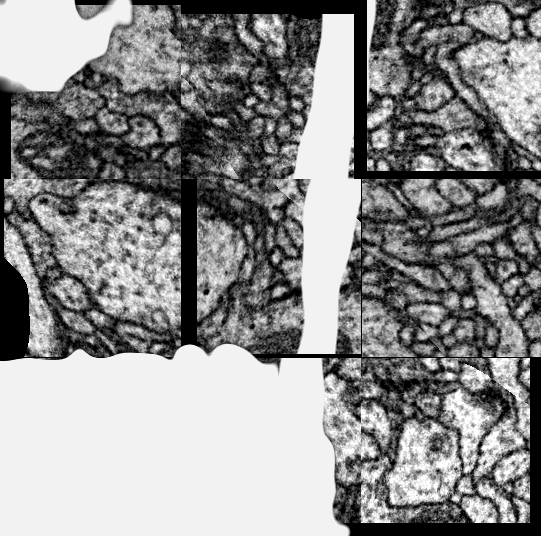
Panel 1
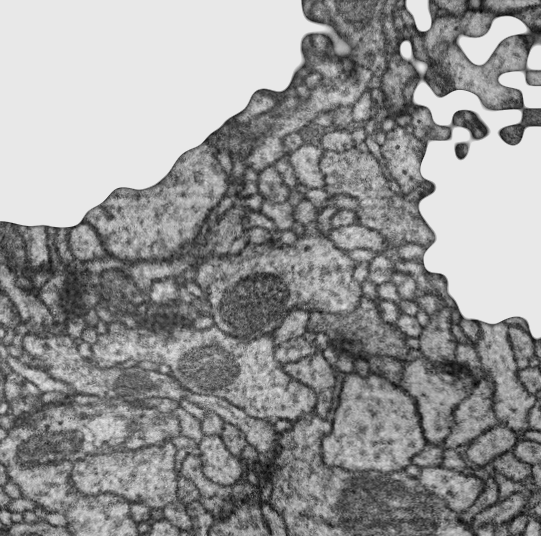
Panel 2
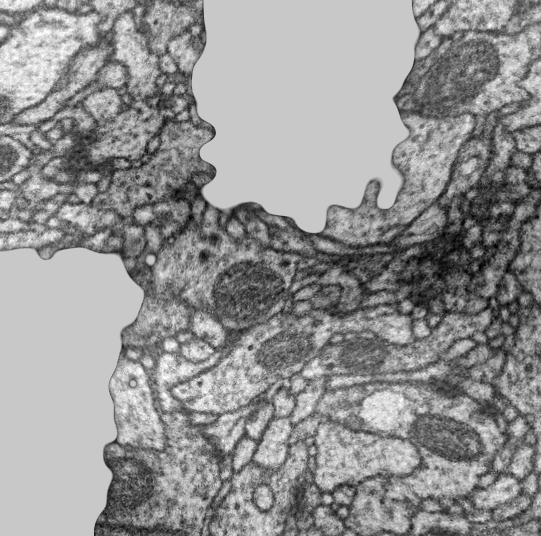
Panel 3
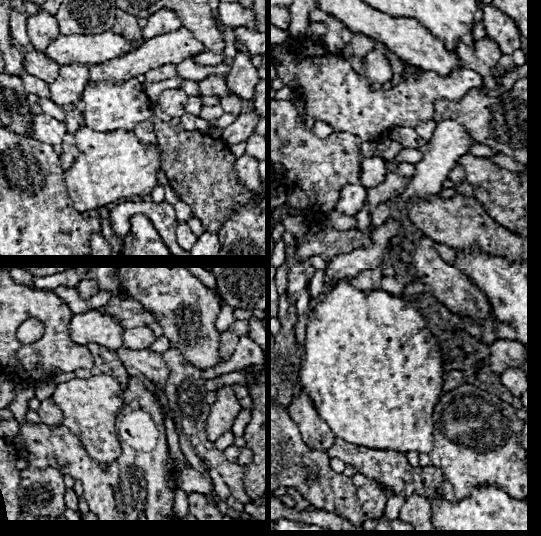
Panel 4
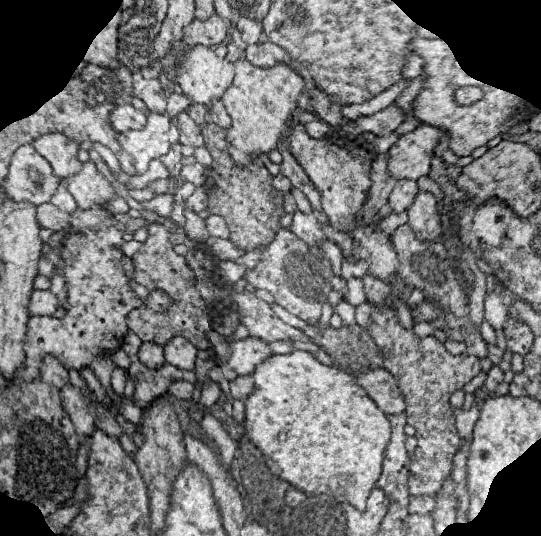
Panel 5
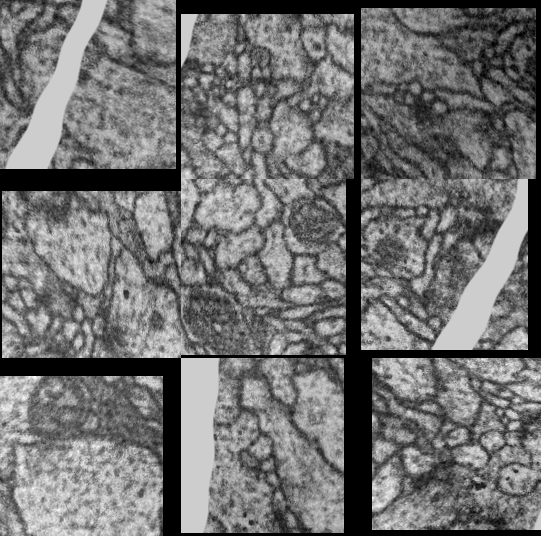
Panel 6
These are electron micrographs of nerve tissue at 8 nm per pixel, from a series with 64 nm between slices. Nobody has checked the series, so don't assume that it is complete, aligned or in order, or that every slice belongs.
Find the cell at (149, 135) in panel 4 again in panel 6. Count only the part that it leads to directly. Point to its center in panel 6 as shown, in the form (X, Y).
(206, 179)

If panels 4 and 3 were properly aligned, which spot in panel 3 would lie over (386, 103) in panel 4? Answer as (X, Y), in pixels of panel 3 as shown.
(138, 95)

